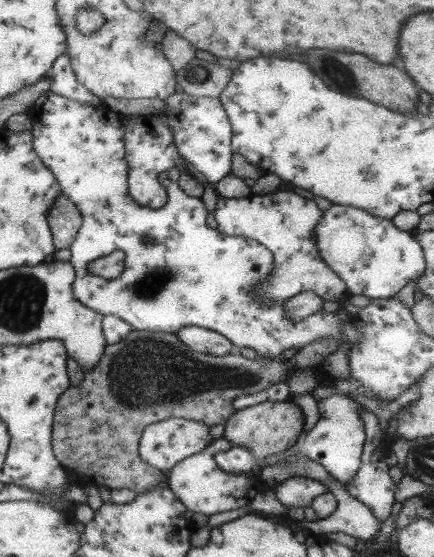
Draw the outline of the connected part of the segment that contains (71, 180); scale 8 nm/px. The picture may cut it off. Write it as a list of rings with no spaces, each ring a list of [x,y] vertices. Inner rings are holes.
[[[45,91],[28,108],[32,120],[29,136],[33,148],[42,163],[57,178],[62,194],[75,204],[82,217],[82,224],[76,238],[69,246],[69,262],[75,269],[73,292],[75,298],[87,308],[103,315],[117,316],[135,330],[159,330],[177,332],[183,327],[201,327],[219,332],[230,340],[235,348],[253,348],[261,356],[275,357],[283,350],[303,348],[316,340],[334,338],[339,344],[347,340],[353,347],[362,334],[352,319],[344,323],[337,314],[315,312],[312,318],[291,320],[285,318],[283,303],[260,303],[254,295],[254,286],[268,280],[273,268],[274,256],[259,242],[243,236],[227,236],[206,223],[208,211],[200,198],[181,191],[178,182],[173,182],[163,172],[158,182],[165,188],[168,200],[162,208],[148,208],[138,204],[128,192],[128,164],[124,147],[124,126],[121,115],[111,111],[104,102],[99,107],[59,96],[53,91]],[[145,237],[153,242],[143,242]],[[115,251],[124,253],[122,274],[105,280],[88,272],[92,260],[110,255]]]

